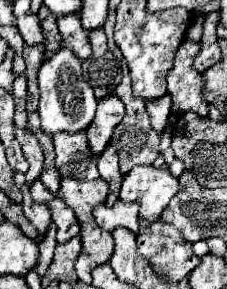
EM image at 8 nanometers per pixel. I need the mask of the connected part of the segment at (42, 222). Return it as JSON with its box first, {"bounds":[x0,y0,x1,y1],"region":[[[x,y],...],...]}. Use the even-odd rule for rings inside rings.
{"bounds":[21,185,51,235],"region":[[[23,185],[21,191],[23,191],[23,203],[21,203],[23,213],[25,213],[25,217],[31,221],[31,225],[35,225],[35,229],[39,231],[39,235],[43,235],[43,233],[47,231],[49,223],[51,223],[51,211],[47,209],[47,205],[35,203],[35,201],[31,199],[31,195],[29,195],[29,191],[27,191],[27,185]]]}

